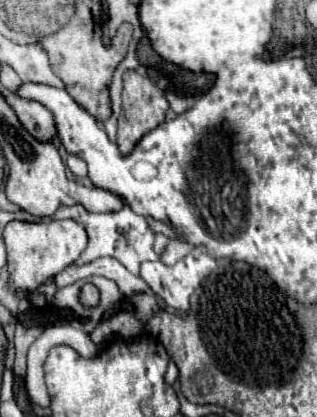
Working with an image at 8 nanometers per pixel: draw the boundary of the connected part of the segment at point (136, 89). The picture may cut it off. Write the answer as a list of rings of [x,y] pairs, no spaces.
[[[126,71],[124,73],[124,91],[122,91],[122,97],[124,97],[124,103],[122,103],[122,115],[124,115],[124,119],[118,119],[118,137],[116,137],[116,143],[118,143],[120,153],[128,155],[134,149],[134,145],[148,131],[152,131],[154,127],[158,127],[164,121],[164,115],[168,111],[168,101],[166,101],[166,93],[158,85],[154,85],[150,81],[150,77],[140,75],[136,71]]]

